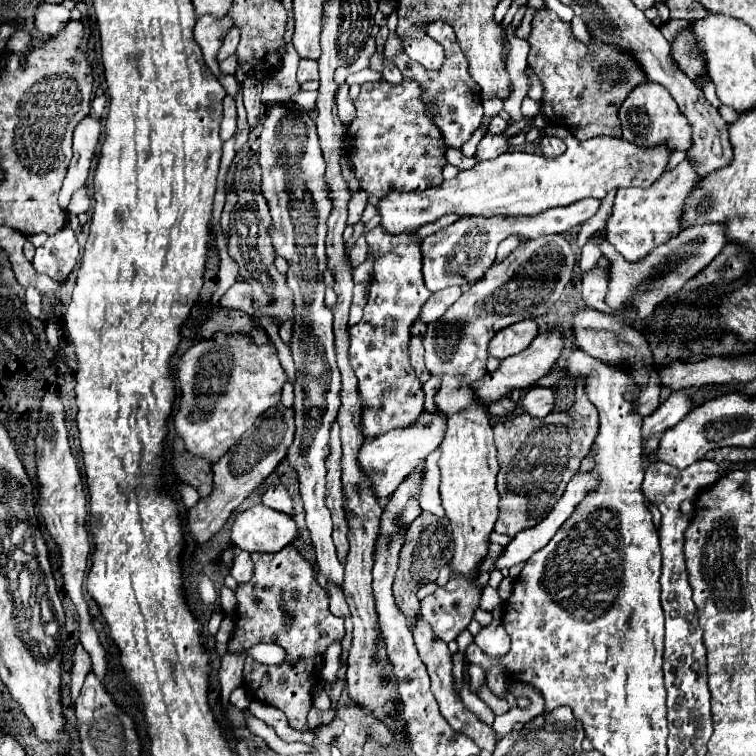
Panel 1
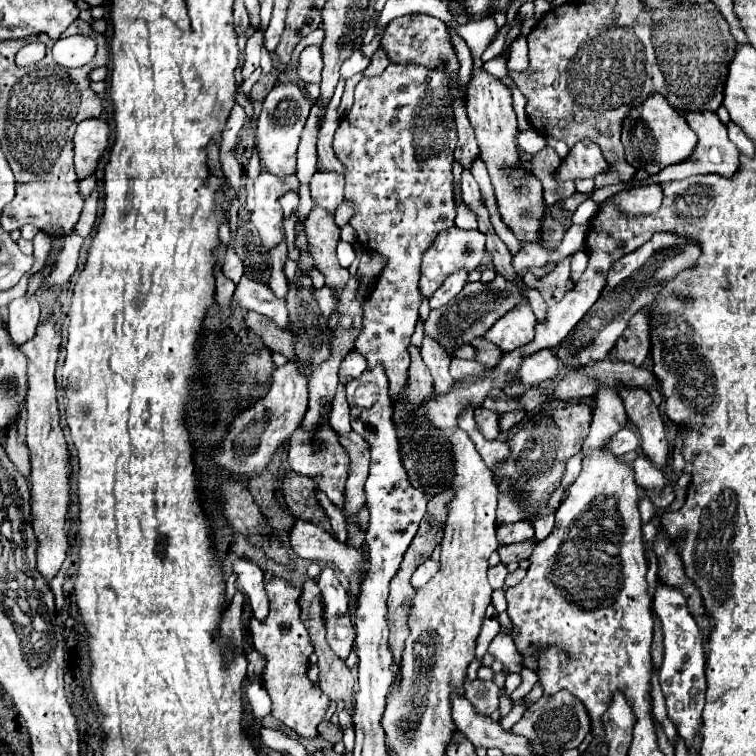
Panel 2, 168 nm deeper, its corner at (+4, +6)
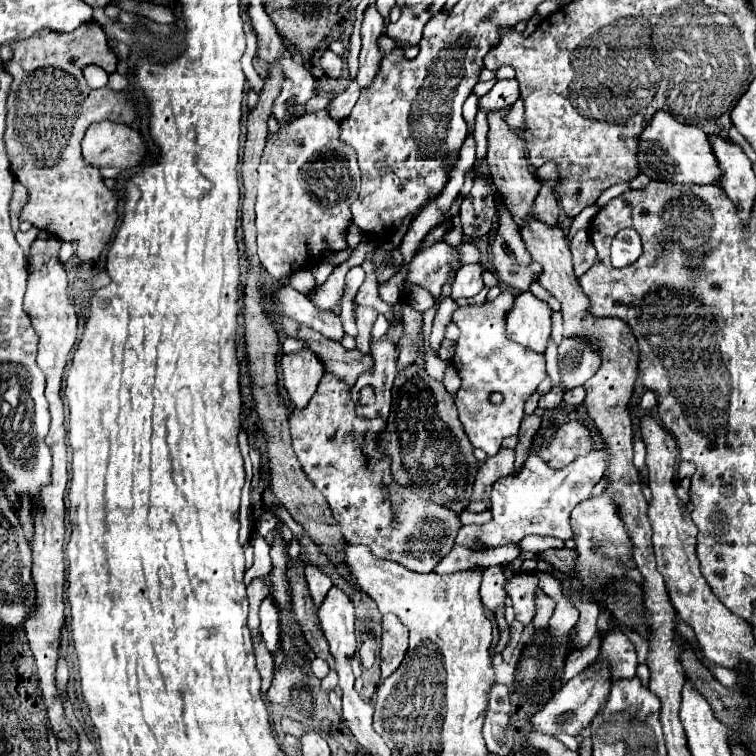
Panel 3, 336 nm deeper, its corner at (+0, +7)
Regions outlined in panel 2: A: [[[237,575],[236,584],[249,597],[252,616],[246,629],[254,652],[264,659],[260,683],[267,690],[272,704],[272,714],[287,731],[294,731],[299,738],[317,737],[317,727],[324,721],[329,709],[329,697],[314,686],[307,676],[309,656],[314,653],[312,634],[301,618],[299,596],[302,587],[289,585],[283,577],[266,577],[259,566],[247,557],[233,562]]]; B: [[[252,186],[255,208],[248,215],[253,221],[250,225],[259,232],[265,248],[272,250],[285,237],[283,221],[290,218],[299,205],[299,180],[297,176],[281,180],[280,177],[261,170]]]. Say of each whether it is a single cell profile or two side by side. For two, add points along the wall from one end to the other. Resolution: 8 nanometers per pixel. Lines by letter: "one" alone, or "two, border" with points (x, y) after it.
A: two, border (265, 576), (263, 587), (268, 600), (268, 610), (262, 620), (255, 616), (251, 617)
B: two, border (297, 192), (287, 190), (277, 198), (276, 203), (281, 208), (284, 219)

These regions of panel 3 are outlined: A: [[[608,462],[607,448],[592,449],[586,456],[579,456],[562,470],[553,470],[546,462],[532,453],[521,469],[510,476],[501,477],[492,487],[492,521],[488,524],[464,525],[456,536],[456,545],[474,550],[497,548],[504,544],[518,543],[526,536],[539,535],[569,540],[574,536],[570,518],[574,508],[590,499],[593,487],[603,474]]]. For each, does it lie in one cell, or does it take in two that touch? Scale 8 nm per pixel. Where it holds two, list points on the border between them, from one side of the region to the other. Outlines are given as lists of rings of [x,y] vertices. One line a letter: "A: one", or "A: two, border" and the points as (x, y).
A: one

